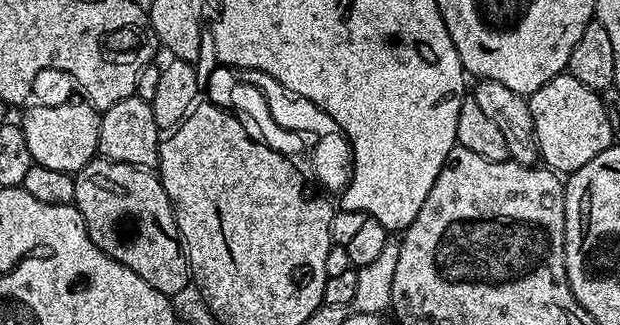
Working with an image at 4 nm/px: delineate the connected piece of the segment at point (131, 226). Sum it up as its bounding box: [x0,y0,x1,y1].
[73,155,190,298]

